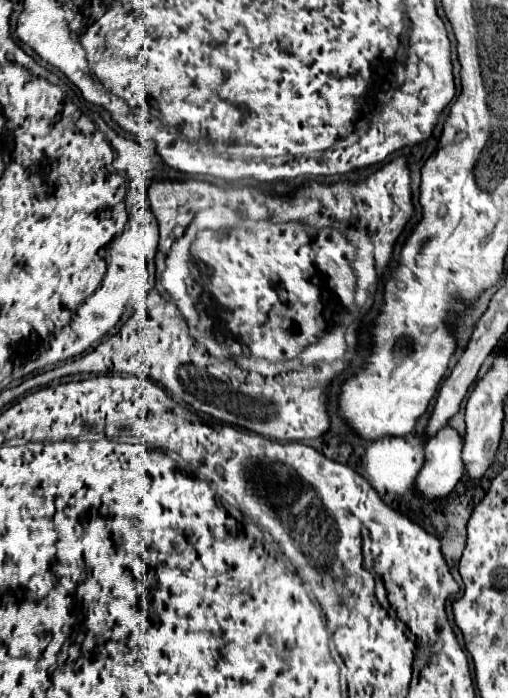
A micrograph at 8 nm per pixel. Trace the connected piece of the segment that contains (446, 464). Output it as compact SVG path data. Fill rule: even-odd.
M449 424L443 426L425 446L425 466L415 480L415 490L431 500L453 492L465 472L461 450L461 434Z

